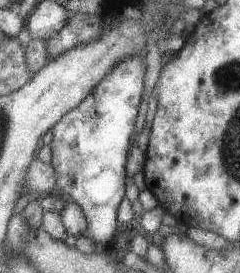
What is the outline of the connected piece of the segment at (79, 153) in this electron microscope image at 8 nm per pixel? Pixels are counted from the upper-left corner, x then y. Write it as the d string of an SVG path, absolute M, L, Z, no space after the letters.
M140 52L125 58L110 69L110 72L79 102L76 108L69 110L50 129L52 140L49 164L56 175L56 192L66 193L82 209L86 221L85 236L99 249L103 249L101 245L107 246L117 236L116 215L118 206L124 197L127 180L125 163L134 123L138 116L145 70L145 64L140 60Z

